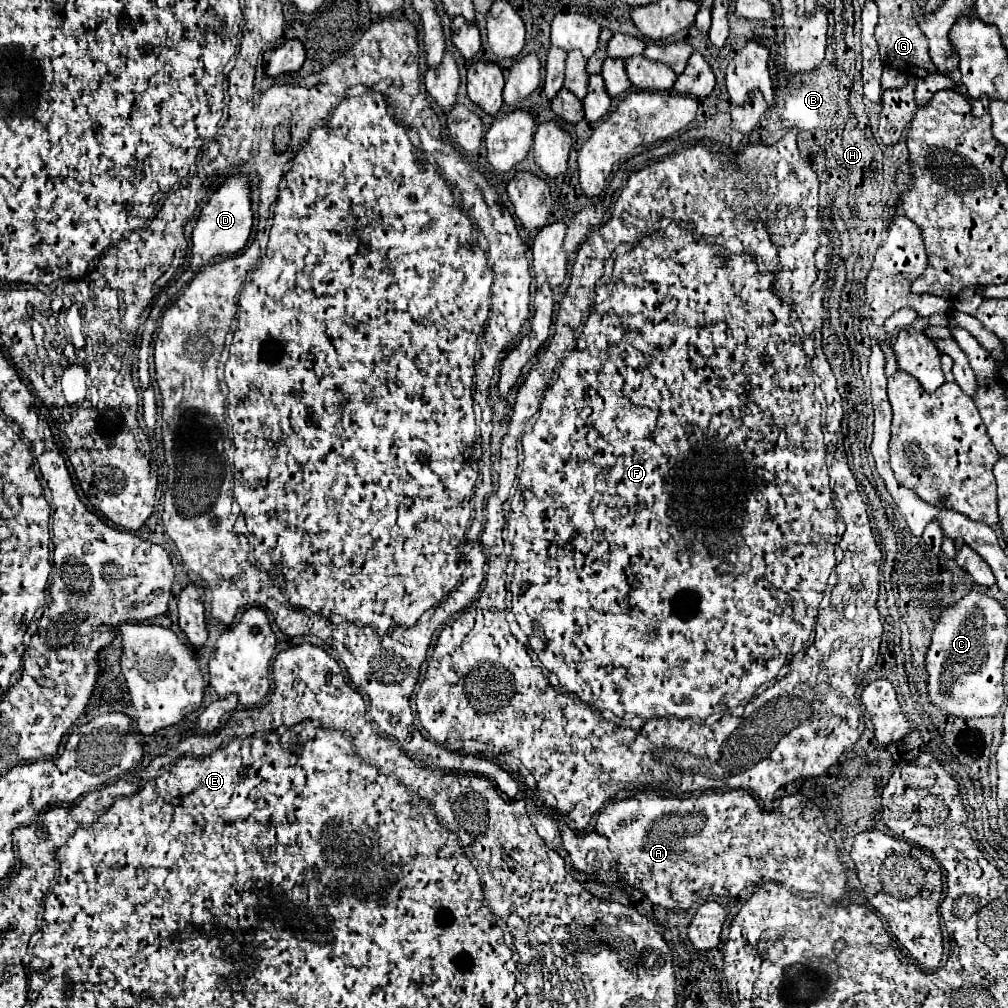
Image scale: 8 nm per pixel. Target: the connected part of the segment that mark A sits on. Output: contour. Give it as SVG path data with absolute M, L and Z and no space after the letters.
M743 791L701 793L699 797L659 797L637 793L623 801L605 805L597 817L595 831L609 841L609 849L619 865L621 885L643 891L653 905L687 911L697 899L707 895L737 897L747 885L763 881L783 883L789 889L841 899L845 893L845 867L839 861L837 845L829 833L823 807L801 791L781 797L777 809L763 809L757 799Z

